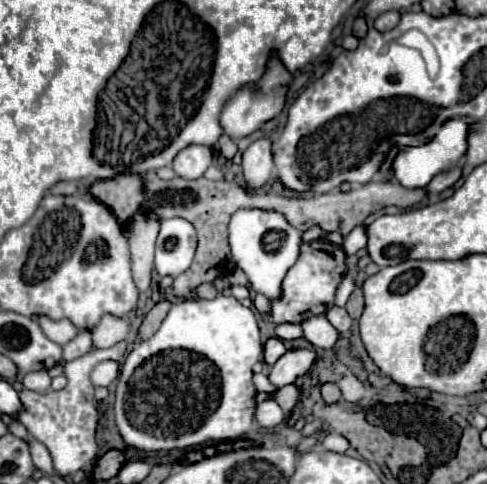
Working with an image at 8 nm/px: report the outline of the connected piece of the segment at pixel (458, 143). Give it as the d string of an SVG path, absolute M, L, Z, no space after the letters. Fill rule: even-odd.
M448 120L442 126L442 130L436 134L436 138L430 140L428 144L422 144L416 148L404 148L394 160L394 166L392 166L394 178L406 188L424 188L432 180L432 176L460 162L460 158L466 154L466 132L468 132L468 126L462 120Z

